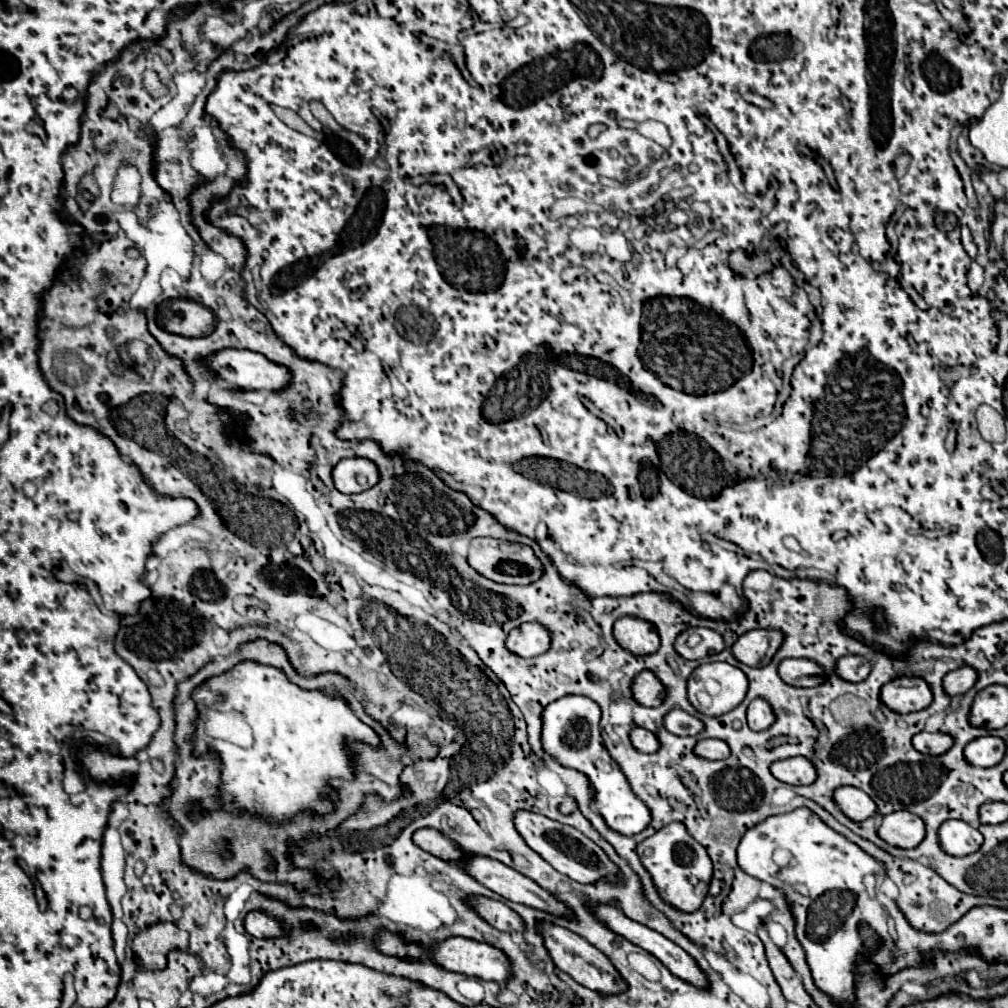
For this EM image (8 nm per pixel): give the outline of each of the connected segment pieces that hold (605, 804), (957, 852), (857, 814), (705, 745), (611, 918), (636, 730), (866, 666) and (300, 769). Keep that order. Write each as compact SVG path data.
M566 695L566 697L546 705L542 711L542 735L540 735L542 749L554 761L558 761L562 767L584 773L590 781L590 787L594 789L592 805L602 815L606 825L612 831L630 837L648 827L650 811L632 793L626 777L622 775L618 765L608 755L608 751L602 743L602 737L600 737L598 723L600 723L600 707L592 699L580 697L580 695Z
M950 819L950 821L942 823L942 827L938 829L938 841L940 841L940 847L948 855L964 857L964 855L978 851L984 837L972 825L964 823L964 821Z
M838 787L834 791L834 803L852 821L864 821L876 813L874 801L856 787Z
M700 739L696 745L694 745L694 755L702 757L702 759L726 759L730 755L730 747L720 741L720 739Z
M598 903L598 907L594 907L594 915L598 915L598 919L602 919L602 923L606 923L606 927L610 927L610 931L614 931L616 935L622 935L622 937L628 939L630 943L642 947L644 951L648 951L648 953L652 953L656 959L660 959L660 961L670 969L672 975L676 975L676 977L680 977L680 979L684 979L684 981L690 981L690 983L696 985L696 987L706 987L706 977L704 977L702 969L696 965L696 961L694 961L682 947L678 947L676 943L668 941L664 935L648 929L646 925L640 925L640 923L628 919L626 915L622 915L620 907L614 907L614 905L610 905L610 903Z
M632 727L630 741L632 741L632 747L636 751L640 751L640 753L654 753L660 747L658 739L650 731L646 731L642 727Z
M846 655L836 663L836 675L850 683L860 683L862 679L868 677L868 673L870 673L870 663L860 655Z
M244 661L230 669L228 673L214 677L206 681L202 687L194 691L194 699L200 709L218 709L218 711L238 711L246 719L246 723L254 731L254 745L250 749L230 749L230 743L222 739L214 739L206 733L206 729L198 723L198 729L194 733L194 753L206 753L208 749L216 749L222 757L222 789L220 789L220 801L224 803L224 809L238 813L240 809L262 815L268 821L286 821L294 813L304 811L308 807L316 809L318 813L328 813L332 805L322 799L322 793L328 791L326 781L332 777L352 779L354 769L350 763L350 753L346 749L350 739L366 741L374 747L380 745L380 739L376 733L364 725L348 707L348 703L340 697L326 697L322 691L304 691L296 685L292 685L282 671L274 667L264 667L252 661Z

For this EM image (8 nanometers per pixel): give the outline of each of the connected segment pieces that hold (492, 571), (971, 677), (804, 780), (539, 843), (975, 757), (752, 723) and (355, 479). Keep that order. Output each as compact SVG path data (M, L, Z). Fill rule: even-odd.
M478 537L470 541L470 549L468 549L468 565L480 573L482 577L494 581L494 583L514 583L514 585L526 585L536 581L542 575L542 565L536 559L536 555L532 553L530 547L518 545L518 543L510 543L510 541L498 541L498 539L490 539L490 537Z
M960 667L960 669L950 671L942 679L942 687L944 687L946 695L956 697L956 695L964 695L968 689L972 689L976 679L978 679L978 673L972 667Z
M790 757L770 765L770 773L788 785L810 785L816 779L814 765L804 757Z
M518 809L514 813L512 823L514 823L518 835L522 835L524 843L532 851L536 851L556 871L572 877L574 881L580 881L580 883L596 883L602 877L606 877L606 879L618 879L620 877L618 875L618 867L606 857L606 853L594 841L590 841L588 837L584 837L578 829L568 827L568 825L558 823L558 821L552 821L546 815L526 811L526 809Z
M980 737L964 747L964 759L974 767L994 767L1002 761L1006 745L998 737Z
M756 699L748 705L746 721L748 721L748 727L752 731L764 731L774 723L774 713L764 699Z
M352 457L352 459L342 459L332 471L332 481L334 487L346 495L350 493L362 493L376 485L380 479L378 469L372 461Z

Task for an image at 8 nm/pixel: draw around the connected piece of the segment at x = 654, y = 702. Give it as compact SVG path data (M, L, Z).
M652 671L638 673L630 685L630 691L634 701L644 707L658 707L660 701L666 697L664 685L658 681L658 677Z

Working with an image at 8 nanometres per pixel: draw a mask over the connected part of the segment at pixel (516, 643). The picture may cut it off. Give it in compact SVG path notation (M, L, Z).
M522 623L506 637L506 649L518 657L536 657L548 651L550 633L538 623Z

